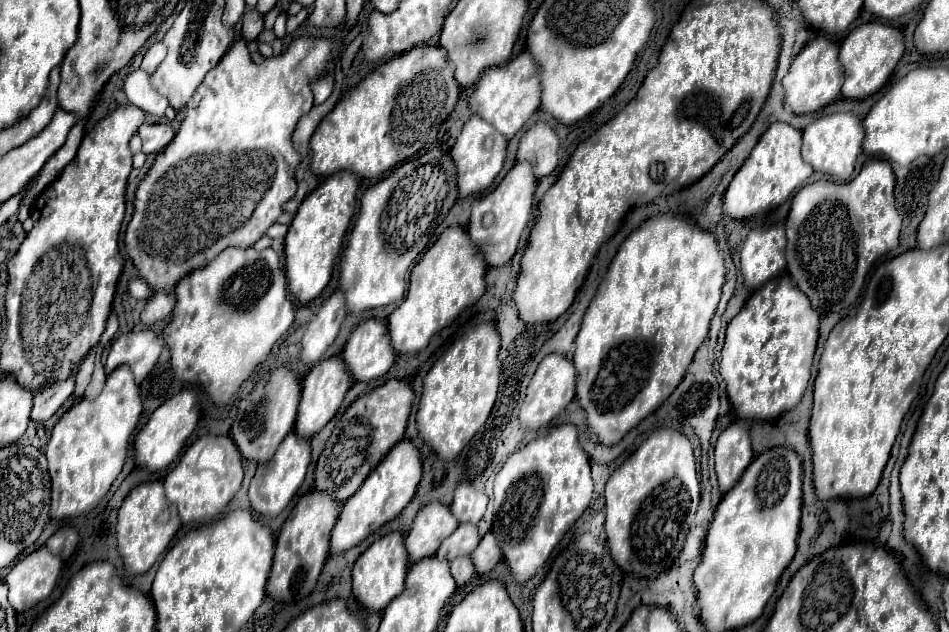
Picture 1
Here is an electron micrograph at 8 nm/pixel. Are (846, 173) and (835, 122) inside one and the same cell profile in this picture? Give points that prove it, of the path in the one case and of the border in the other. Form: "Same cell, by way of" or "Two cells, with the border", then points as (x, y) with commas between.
Same cell, by way of (831, 142)

